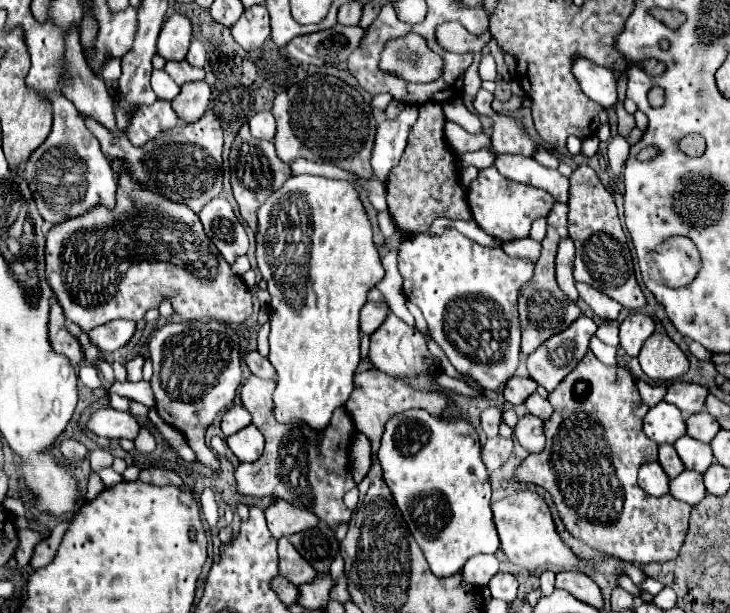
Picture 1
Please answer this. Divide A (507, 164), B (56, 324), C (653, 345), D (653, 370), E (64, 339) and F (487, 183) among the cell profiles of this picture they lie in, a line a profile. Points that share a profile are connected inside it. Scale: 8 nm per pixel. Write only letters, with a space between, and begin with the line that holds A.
A
B E
C D
F

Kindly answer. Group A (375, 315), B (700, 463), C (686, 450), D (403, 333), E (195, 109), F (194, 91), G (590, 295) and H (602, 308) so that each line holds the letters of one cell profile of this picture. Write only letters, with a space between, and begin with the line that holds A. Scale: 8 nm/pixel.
A
B C
D
E F
G H

